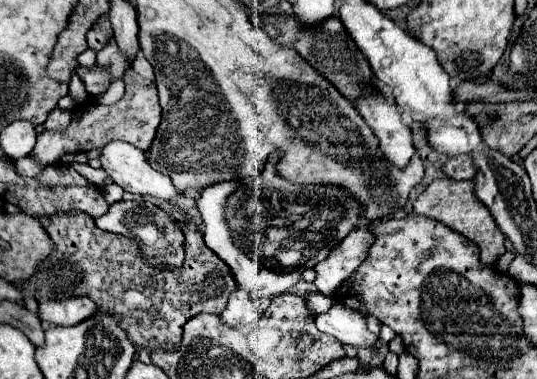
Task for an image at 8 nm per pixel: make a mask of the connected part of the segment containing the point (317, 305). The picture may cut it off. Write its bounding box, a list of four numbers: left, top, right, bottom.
[306,294,330,316]

